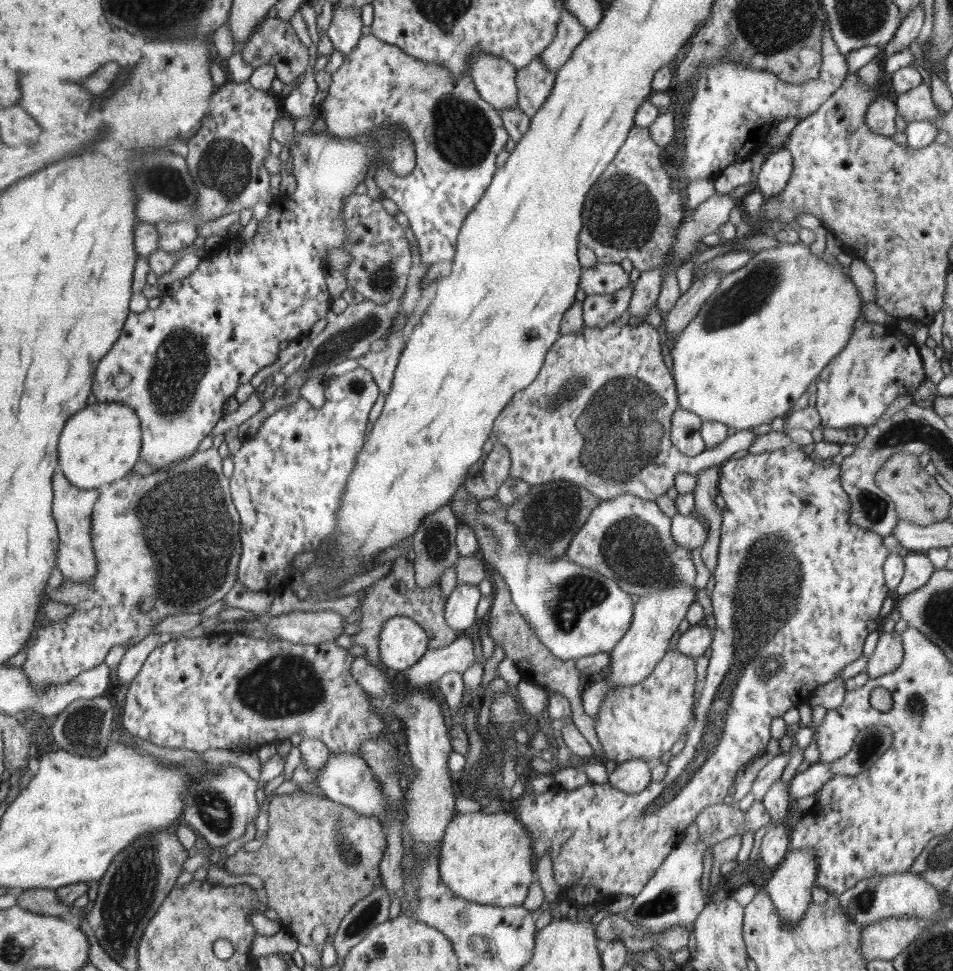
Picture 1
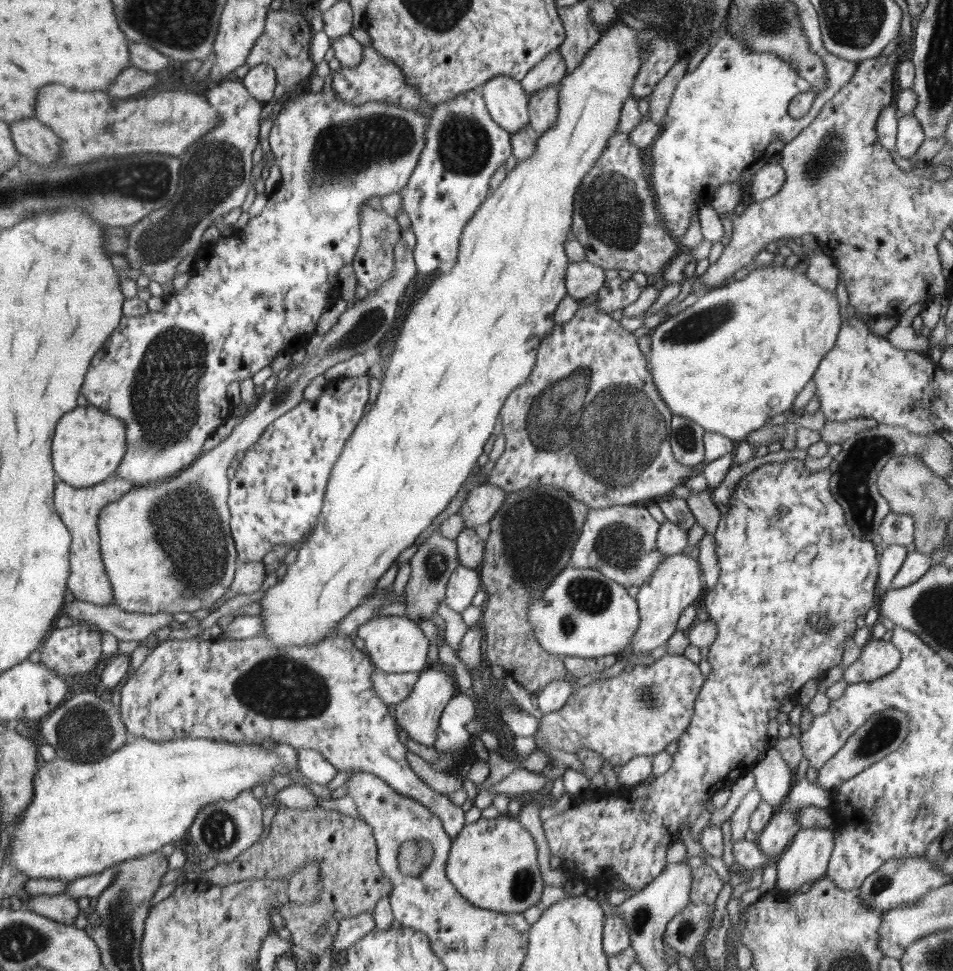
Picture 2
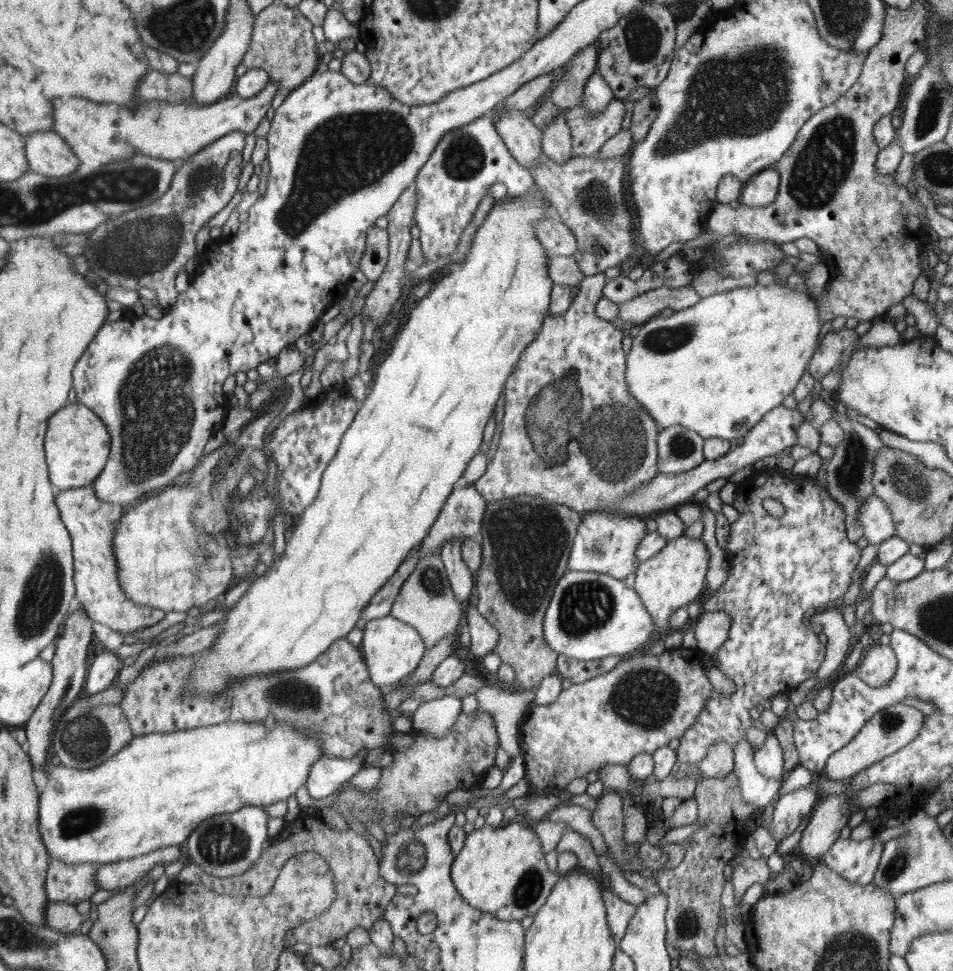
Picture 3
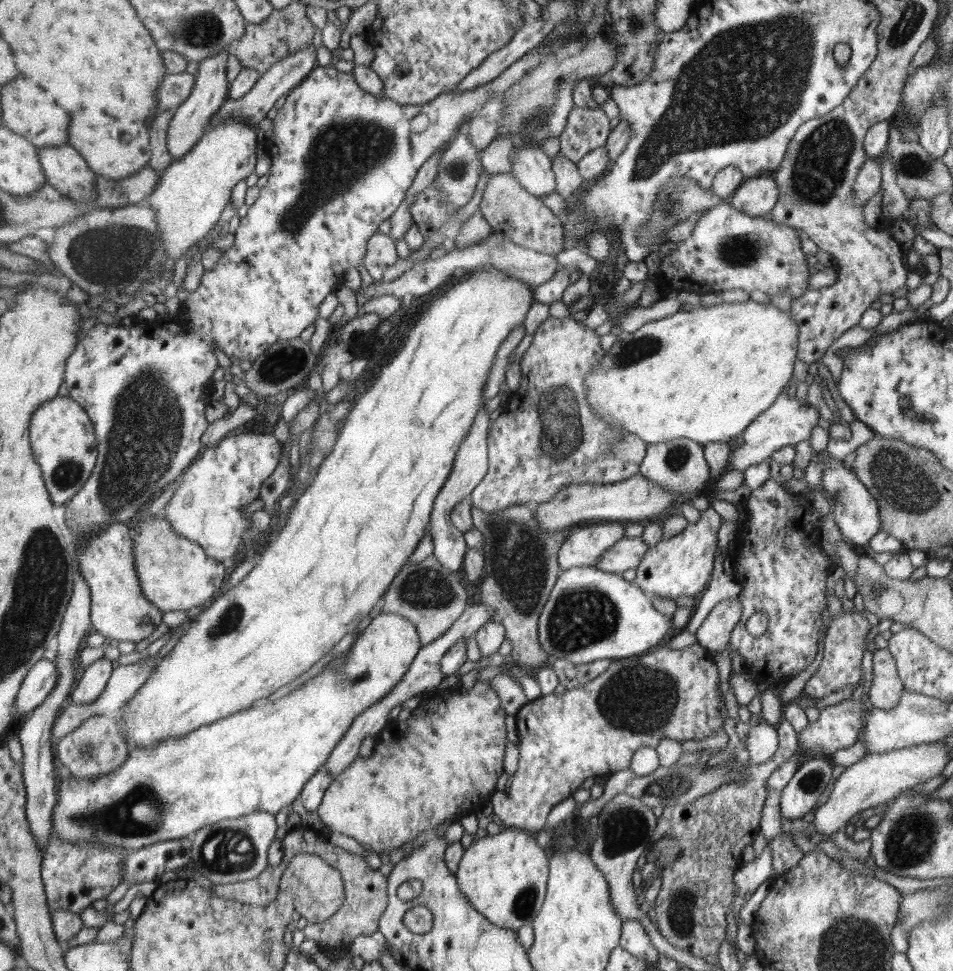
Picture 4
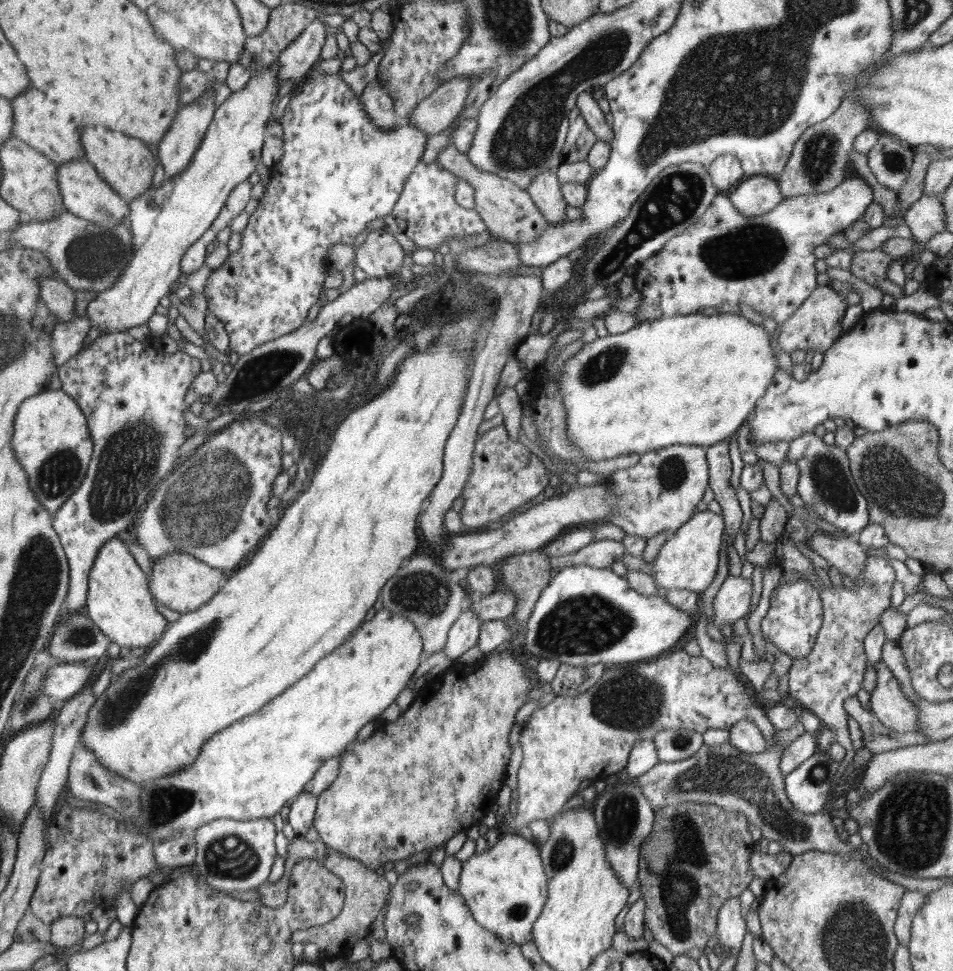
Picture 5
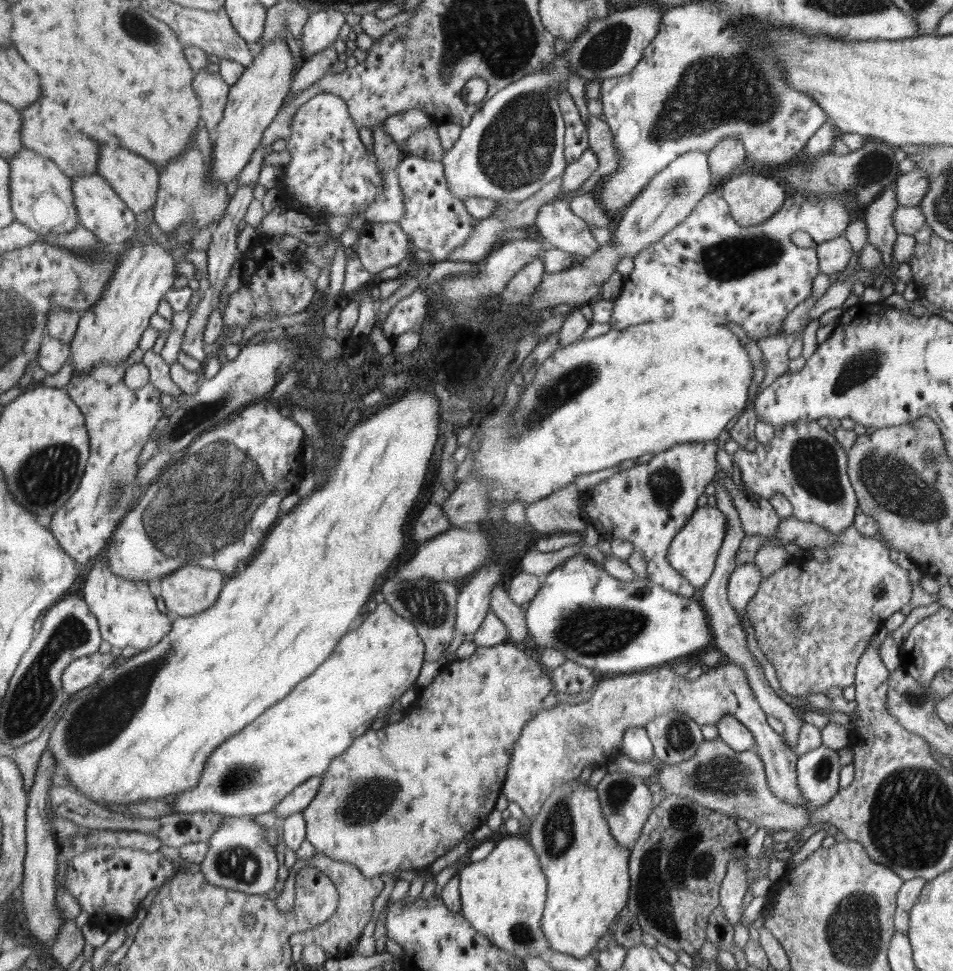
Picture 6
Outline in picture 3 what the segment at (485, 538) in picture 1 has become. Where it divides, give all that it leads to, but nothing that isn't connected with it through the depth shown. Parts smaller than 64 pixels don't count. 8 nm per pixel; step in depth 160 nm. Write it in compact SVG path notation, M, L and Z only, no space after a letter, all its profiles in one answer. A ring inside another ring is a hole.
M569 569L566 570L565 574L562 576L562 578L560 578L559 583L555 587L554 593L551 596L543 618L543 637L545 638L546 644L559 655L569 656L574 661L593 661L606 658L607 656L624 656L624 654L636 655L637 653L642 652L644 644L650 640L650 636L652 636L654 632L655 626L653 623L653 618L646 610L646 607L643 605L641 598L638 597L638 594L635 592L635 590L627 588L622 580L617 580L609 575L604 575L603 573L598 572L580 572Z

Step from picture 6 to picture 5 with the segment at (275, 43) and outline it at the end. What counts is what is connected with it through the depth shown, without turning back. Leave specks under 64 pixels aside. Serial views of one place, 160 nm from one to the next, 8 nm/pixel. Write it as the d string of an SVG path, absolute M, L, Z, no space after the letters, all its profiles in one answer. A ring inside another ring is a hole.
M275 61L261 72L217 108L190 166L179 175L164 179L160 188L150 185L131 202L128 222L135 254L123 275L110 288L99 292L87 306L86 316L91 328L102 328L101 335L125 332L126 328L149 321L158 302L170 294L168 288L178 282L178 262L186 250L212 226L230 192L257 170L266 122L280 87L279 64Z

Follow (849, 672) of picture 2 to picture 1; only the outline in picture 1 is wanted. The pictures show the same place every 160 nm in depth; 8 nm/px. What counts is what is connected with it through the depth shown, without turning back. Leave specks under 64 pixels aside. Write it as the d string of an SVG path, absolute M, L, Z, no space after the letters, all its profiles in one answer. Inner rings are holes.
M880 630L873 655L868 659L867 672L870 679L895 671L903 661L903 642L896 631L885 633Z

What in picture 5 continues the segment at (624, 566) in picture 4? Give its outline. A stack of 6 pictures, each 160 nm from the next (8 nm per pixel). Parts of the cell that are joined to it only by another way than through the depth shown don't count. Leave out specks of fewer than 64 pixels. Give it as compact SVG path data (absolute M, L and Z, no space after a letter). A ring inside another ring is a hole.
M603 539L595 540L581 548L574 554L567 556L549 557L551 571L554 568L562 569L567 565L585 564L594 568L608 568L616 561L620 561L624 553L627 552L622 541Z

